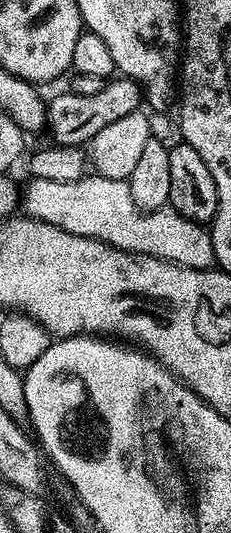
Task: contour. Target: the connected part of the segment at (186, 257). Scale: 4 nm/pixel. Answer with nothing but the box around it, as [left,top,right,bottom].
[21,175,214,268]

